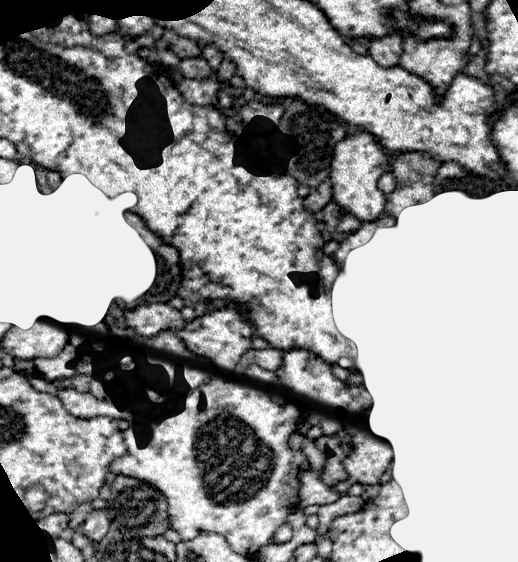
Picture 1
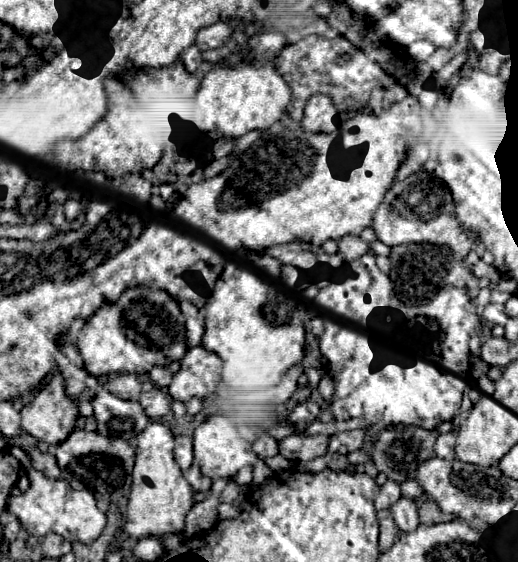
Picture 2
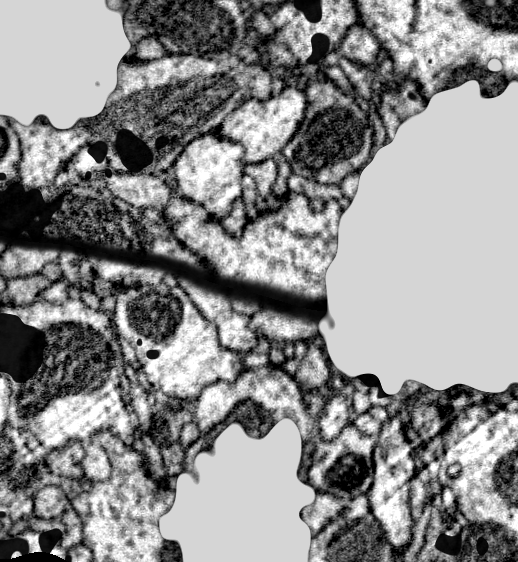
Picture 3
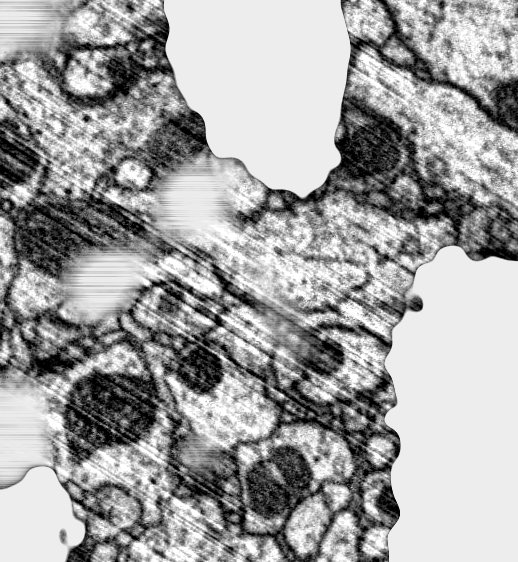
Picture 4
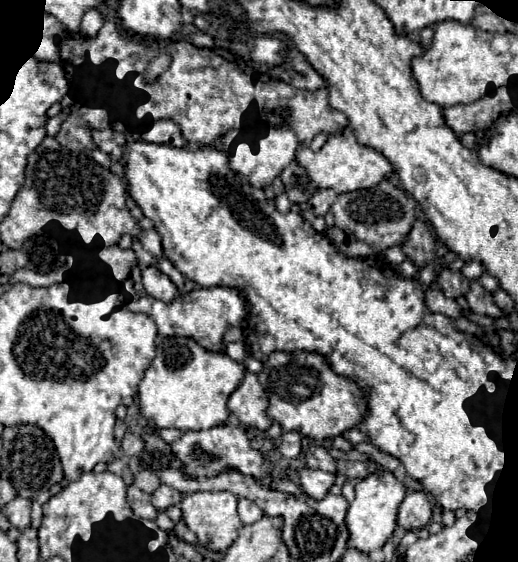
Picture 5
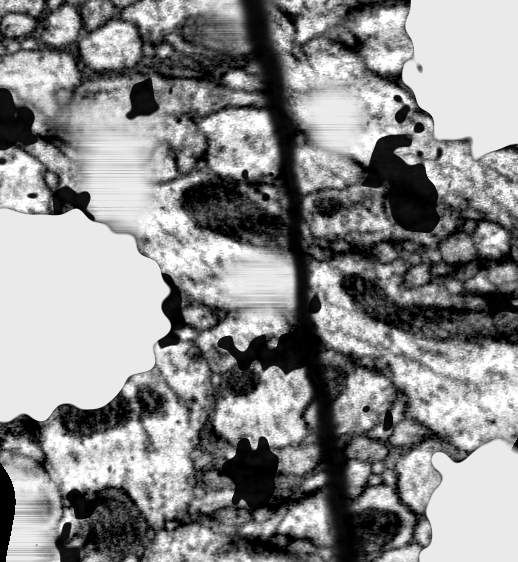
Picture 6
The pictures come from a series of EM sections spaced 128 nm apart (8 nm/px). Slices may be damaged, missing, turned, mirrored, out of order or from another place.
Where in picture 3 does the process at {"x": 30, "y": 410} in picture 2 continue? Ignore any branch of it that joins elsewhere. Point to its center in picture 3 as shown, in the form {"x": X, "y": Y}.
{"x": 394, "y": 470}

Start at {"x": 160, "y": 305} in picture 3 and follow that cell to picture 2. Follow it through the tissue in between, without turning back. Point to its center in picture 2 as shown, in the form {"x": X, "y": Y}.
{"x": 260, "y": 339}

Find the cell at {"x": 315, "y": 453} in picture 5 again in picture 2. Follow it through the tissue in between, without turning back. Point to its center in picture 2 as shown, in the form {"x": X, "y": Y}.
{"x": 155, "y": 404}

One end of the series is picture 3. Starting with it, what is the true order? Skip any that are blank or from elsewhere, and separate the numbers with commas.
3, 4, 1, 5, 6, 2

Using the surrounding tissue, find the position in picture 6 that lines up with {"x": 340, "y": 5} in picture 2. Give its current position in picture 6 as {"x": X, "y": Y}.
{"x": 146, "y": 50}

